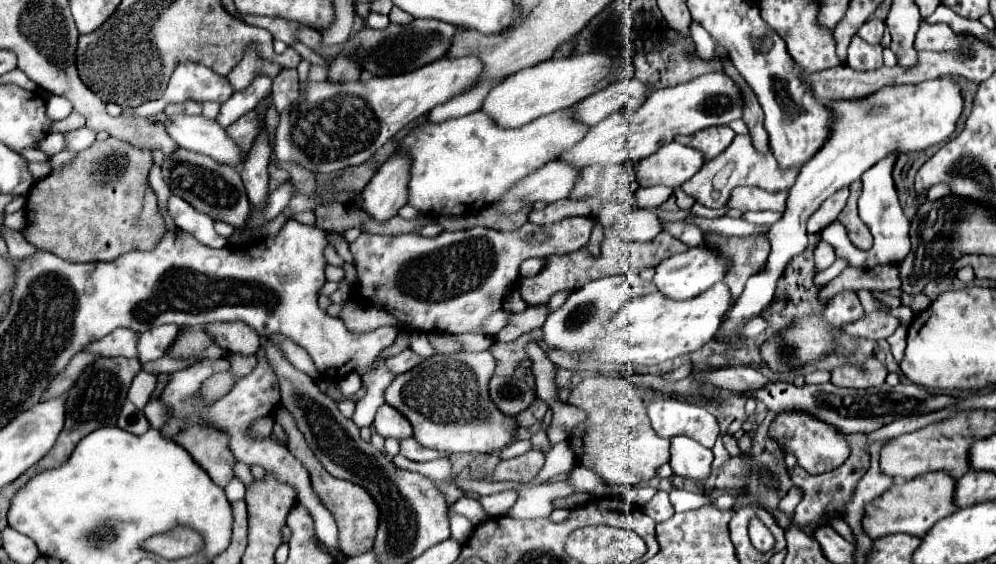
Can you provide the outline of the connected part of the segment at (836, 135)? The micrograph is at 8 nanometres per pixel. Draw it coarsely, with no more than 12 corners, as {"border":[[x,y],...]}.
{"border":[[950,76],[826,102],[830,138],[802,166],[720,342],[772,300],[808,246],[806,220],[886,154],[950,138],[962,114]]}

